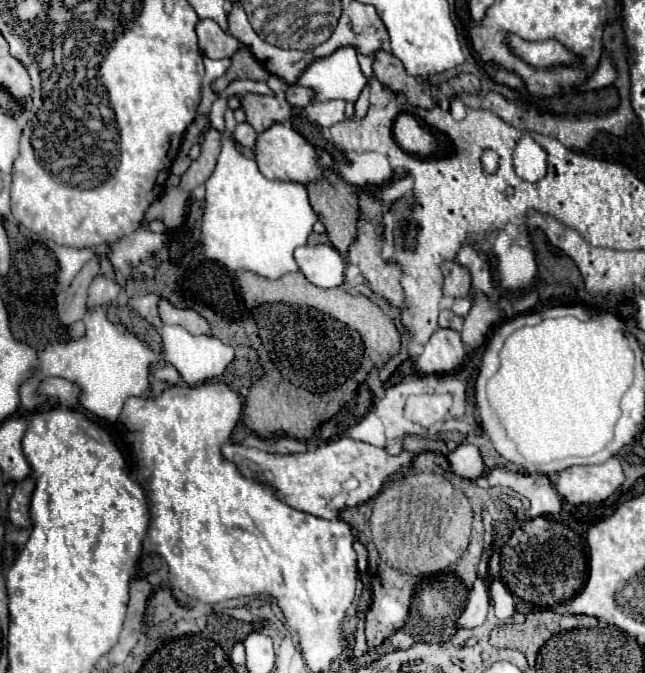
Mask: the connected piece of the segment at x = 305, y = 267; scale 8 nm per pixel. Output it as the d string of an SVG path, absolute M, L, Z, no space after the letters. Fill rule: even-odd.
M331 244L301 246L295 250L295 262L309 282L321 288L335 288L343 282L347 262Z

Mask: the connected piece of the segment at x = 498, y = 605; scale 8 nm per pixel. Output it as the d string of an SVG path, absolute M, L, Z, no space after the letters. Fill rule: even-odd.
M493 580L489 586L489 594L491 594L491 602L495 606L495 616L501 620L507 620L515 614L515 602L513 602L513 594L509 592L509 588L501 582L501 580Z

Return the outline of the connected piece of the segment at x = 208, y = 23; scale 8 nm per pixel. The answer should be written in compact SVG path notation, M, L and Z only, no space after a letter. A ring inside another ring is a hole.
M201 20L197 24L197 38L201 52L209 58L223 58L225 54L235 54L237 50L245 48L245 44L241 44L231 34L223 32L213 20Z

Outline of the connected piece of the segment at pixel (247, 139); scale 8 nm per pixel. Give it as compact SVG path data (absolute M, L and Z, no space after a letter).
M247 122L237 124L237 128L235 128L235 132L233 132L233 138L235 138L241 146L247 146L247 148L253 148L255 136L257 136L257 132L255 132Z

